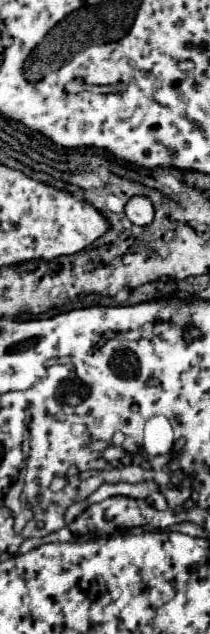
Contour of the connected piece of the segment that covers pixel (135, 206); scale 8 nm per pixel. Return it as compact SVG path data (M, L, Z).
M132 197L126 203L126 217L134 223L134 225L148 225L154 219L154 207L150 203L148 197Z

